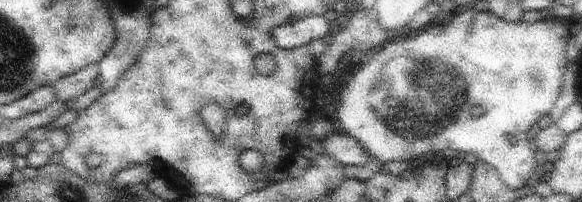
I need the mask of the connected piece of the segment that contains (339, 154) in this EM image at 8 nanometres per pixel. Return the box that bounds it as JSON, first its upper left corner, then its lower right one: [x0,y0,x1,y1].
[322,131,372,165]

